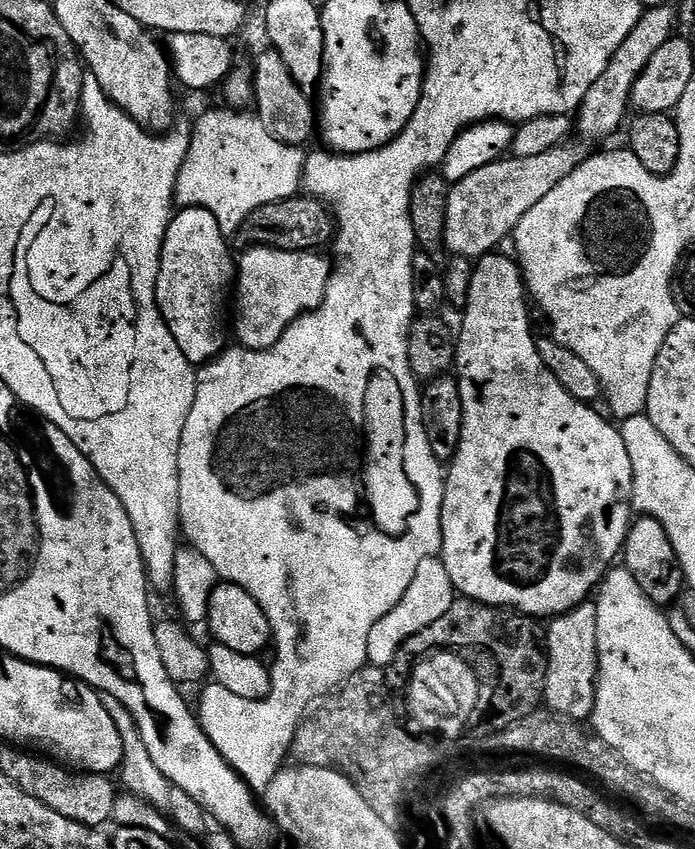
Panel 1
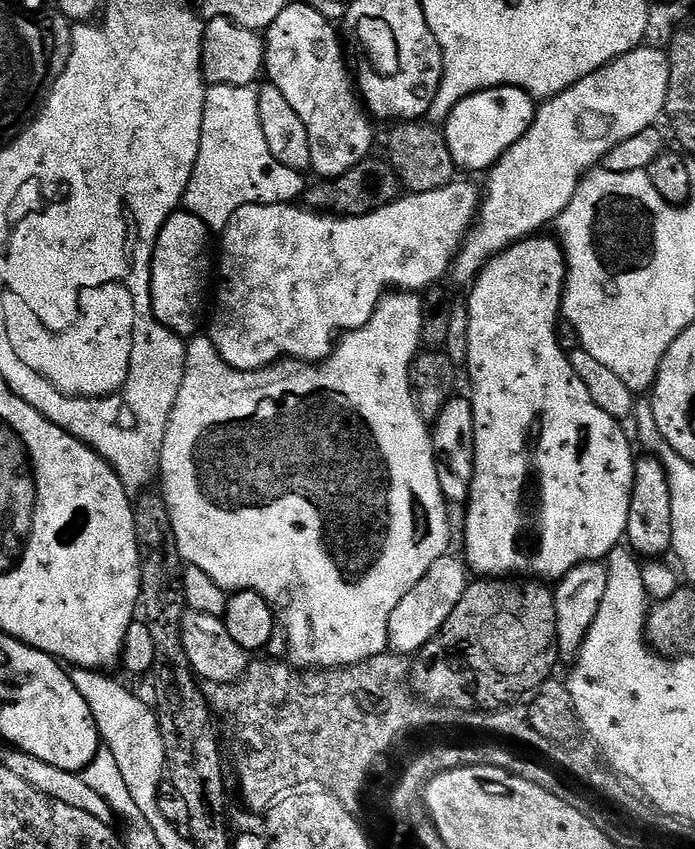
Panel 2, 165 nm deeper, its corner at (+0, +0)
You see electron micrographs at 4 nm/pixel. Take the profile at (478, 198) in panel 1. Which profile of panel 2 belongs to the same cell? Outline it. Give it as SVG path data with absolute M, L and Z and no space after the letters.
M457 178L452 183L442 186L438 190L429 192L414 192L401 195L400 199L392 204L387 204L381 208L376 208L365 216L341 216L339 214L321 214L309 210L304 206L290 204L251 204L242 206L230 218L230 222L224 227L220 240L220 256L218 252L218 272L220 268L220 285L216 288L216 305L211 305L212 325L207 325L206 334L214 342L218 354L230 366L238 370L253 372L259 368L267 368L270 364L278 364L281 360L302 360L305 362L319 362L325 360L332 353L338 337L346 332L353 332L366 322L374 314L376 305L384 299L389 290L399 290L401 292L423 293L423 288L428 288L431 284L436 284L440 279L447 277L450 272L452 259L456 257L456 251L464 242L464 237L468 235L469 228L472 227L479 211L482 192L479 187L475 188L468 180Z

